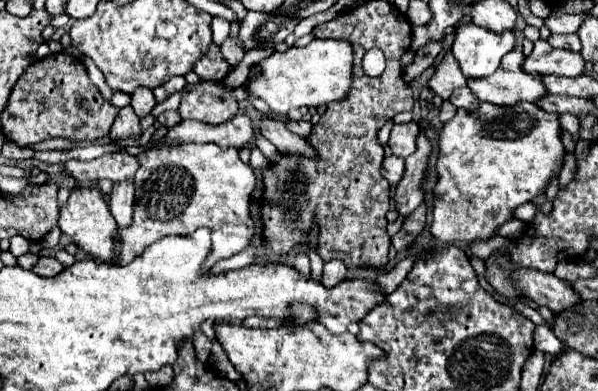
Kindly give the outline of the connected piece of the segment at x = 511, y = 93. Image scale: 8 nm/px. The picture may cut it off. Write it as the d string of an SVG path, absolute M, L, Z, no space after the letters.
M512 49L508 57L500 63L500 69L492 77L484 79L468 79L468 87L480 101L488 101L494 105L518 105L522 101L536 103L548 91L544 89L542 75L524 73L524 53L520 49Z

